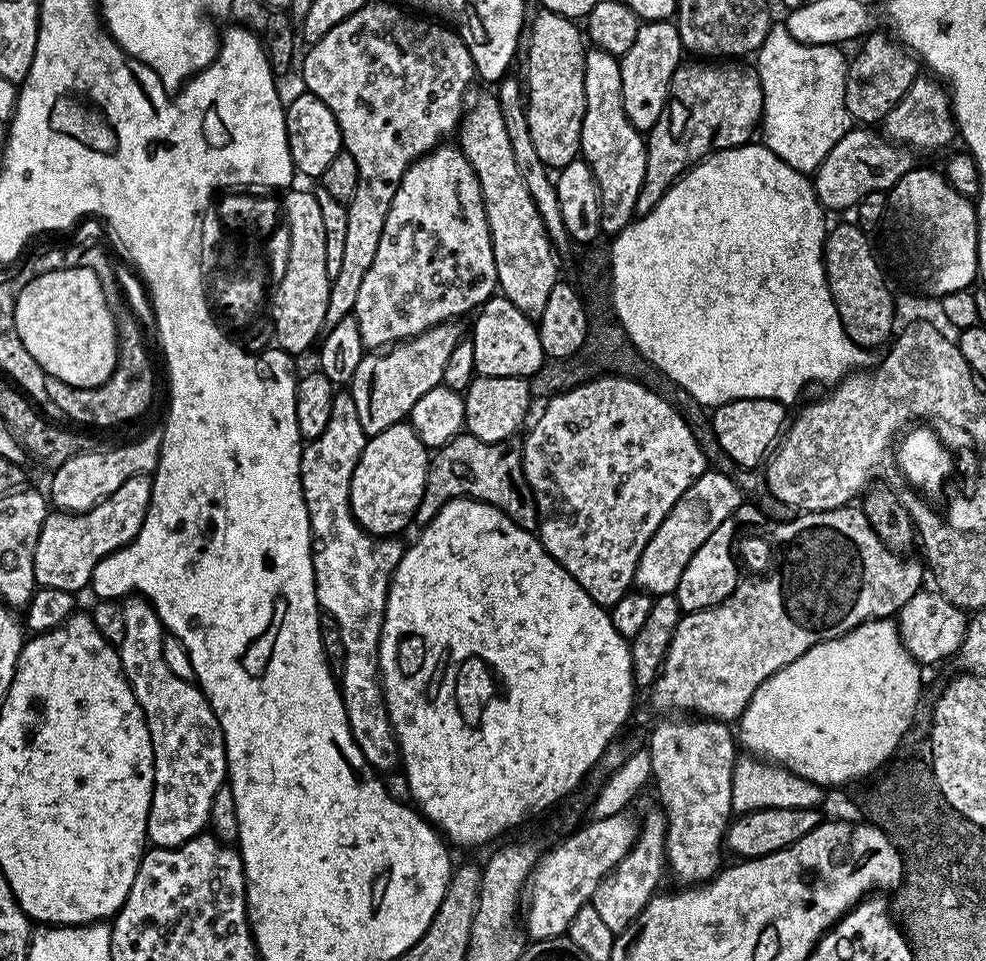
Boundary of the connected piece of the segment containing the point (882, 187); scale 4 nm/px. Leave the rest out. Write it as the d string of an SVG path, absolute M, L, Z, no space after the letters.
M868 126L849 127L847 134L836 143L834 150L816 168L814 187L820 205L829 213L840 212L843 208L855 209L862 198L871 192L887 193L895 188L900 179L914 167L913 153L909 149L893 144L879 131Z

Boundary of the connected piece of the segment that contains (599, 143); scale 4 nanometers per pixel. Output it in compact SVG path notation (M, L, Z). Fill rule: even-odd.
M589 47L584 53L584 85L586 86L586 114L582 118L580 156L590 166L600 192L600 231L615 238L637 215L638 190L646 178L645 137L626 118L622 106L622 70L617 57L606 50Z

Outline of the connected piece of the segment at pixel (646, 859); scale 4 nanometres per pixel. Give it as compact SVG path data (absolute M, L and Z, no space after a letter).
M663 811L646 813L644 824L642 820L642 827L632 848L624 855L622 862L618 862L618 866L605 876L598 890L594 890L590 903L612 932L619 934L635 924L641 910L657 895L660 875L665 875L666 872L664 835L667 829L668 821L665 820Z

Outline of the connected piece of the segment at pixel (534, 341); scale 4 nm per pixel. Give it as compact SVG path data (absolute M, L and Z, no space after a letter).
M493 294L475 313L470 339L474 346L474 366L477 376L522 376L531 378L544 363L539 327L533 317L522 314L514 302L499 294Z

